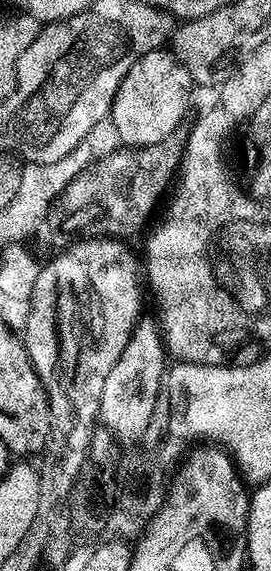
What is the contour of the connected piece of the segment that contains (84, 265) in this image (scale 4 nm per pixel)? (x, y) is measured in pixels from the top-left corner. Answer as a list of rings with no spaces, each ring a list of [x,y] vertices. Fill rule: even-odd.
[[[101,235],[69,246],[60,257],[52,256],[46,263],[51,266],[51,273],[55,273],[55,281],[59,281],[59,285],[63,285],[63,281],[75,281],[75,289],[79,289],[79,298],[76,299],[78,316],[83,317],[87,345],[80,347],[79,366],[73,369],[75,405],[91,405],[95,397],[102,397],[102,388],[110,371],[121,359],[121,353],[140,323],[139,311],[143,303],[143,293],[139,290],[141,261],[119,239]]]

